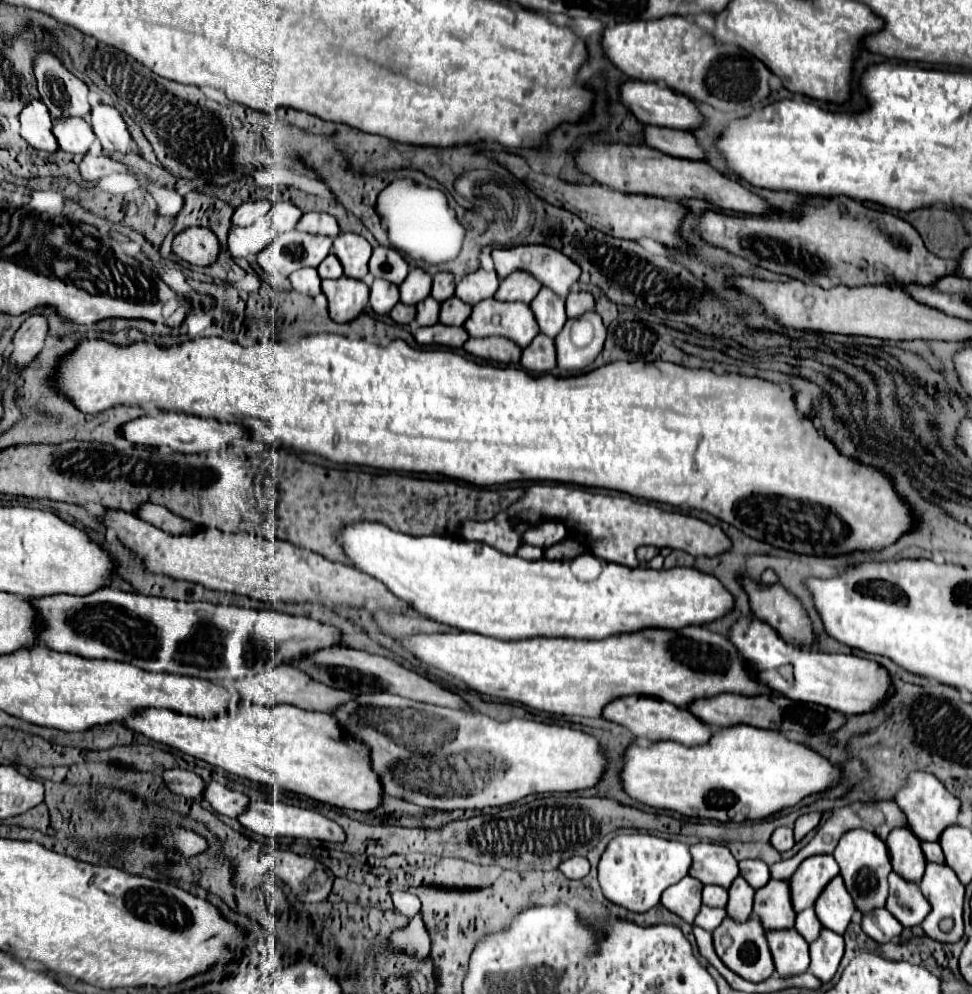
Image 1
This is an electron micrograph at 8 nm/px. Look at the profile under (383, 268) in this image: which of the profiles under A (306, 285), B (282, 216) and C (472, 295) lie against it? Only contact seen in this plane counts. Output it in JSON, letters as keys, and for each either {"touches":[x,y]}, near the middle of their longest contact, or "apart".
{"A":"apart","B":"apart","C":"apart"}

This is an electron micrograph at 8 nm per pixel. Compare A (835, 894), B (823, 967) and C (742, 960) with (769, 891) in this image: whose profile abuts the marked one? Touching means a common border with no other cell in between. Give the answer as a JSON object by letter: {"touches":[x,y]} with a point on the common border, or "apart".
{"A":"apart","B":"apart","C":{"touches":[760,921]}}

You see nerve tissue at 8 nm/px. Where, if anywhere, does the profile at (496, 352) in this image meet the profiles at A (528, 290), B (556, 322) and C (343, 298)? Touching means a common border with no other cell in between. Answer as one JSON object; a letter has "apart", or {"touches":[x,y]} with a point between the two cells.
{"A":"apart","B":"apart","C":"apart"}

